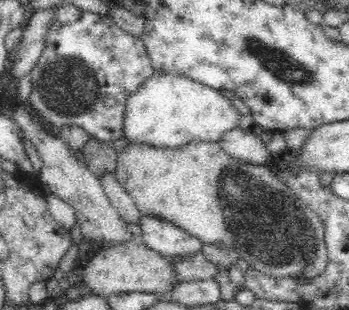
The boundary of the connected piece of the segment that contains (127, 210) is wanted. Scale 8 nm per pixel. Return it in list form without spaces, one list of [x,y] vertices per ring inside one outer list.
[[[104,172],[102,176],[98,176],[100,184],[112,205],[122,220],[130,224],[140,224],[141,212],[135,205],[134,199],[126,192],[126,189],[117,181],[114,174]]]

